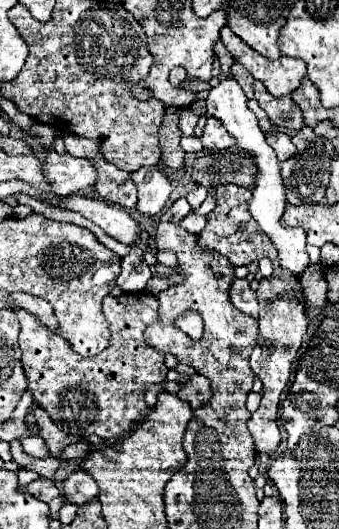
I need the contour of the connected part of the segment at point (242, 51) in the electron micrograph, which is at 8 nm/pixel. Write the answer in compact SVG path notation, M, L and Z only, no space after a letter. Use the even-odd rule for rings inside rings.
M224 26L220 34L224 46L236 58L236 62L240 62L254 76L254 80L260 80L276 98L292 94L300 86L300 80L306 76L306 66L298 58L282 56L278 60L268 60L252 50L246 42L242 42L236 34L232 34L228 26Z

